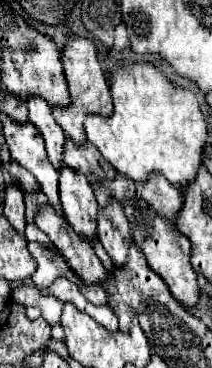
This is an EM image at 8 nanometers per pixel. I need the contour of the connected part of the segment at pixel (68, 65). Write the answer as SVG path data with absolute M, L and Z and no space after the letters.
M72 36L62 50L62 64L64 64L72 104L68 104L68 108L54 108L54 118L62 126L66 136L70 136L76 144L84 144L86 142L84 116L90 112L98 112L98 114L110 114L112 112L110 88L108 88L108 82L104 78L104 72L102 72L98 60L96 60L96 46L90 40Z

